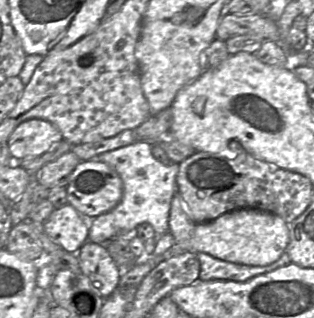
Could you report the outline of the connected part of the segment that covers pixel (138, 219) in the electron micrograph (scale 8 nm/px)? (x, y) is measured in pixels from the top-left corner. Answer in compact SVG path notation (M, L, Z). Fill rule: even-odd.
M136 141L99 155L95 160L111 166L123 182L123 196L112 210L91 219L89 224L88 241L105 244L113 238L134 233L141 223L150 224L160 237L169 232L169 214L171 202L176 191L178 164L163 164L152 155L152 144L147 141Z

